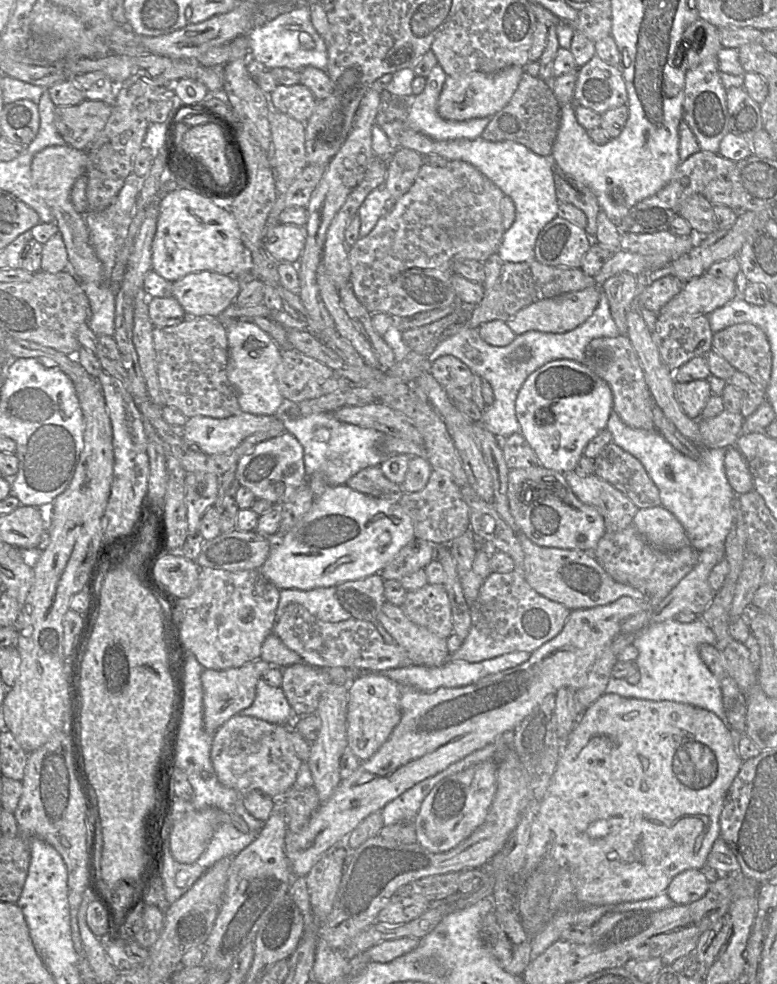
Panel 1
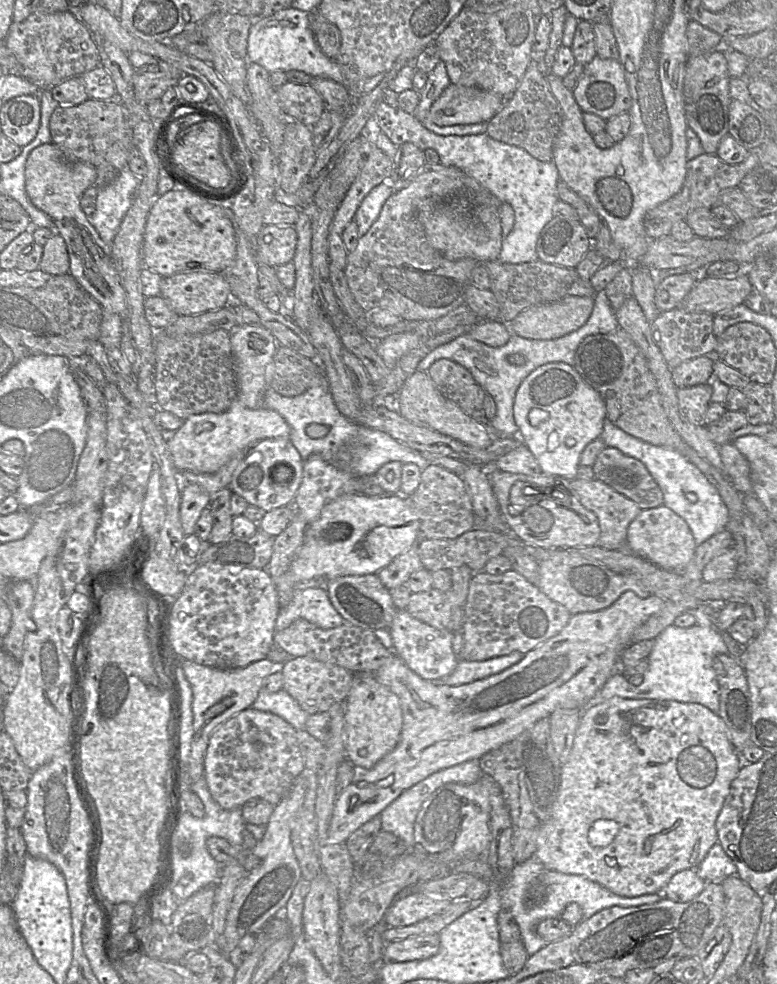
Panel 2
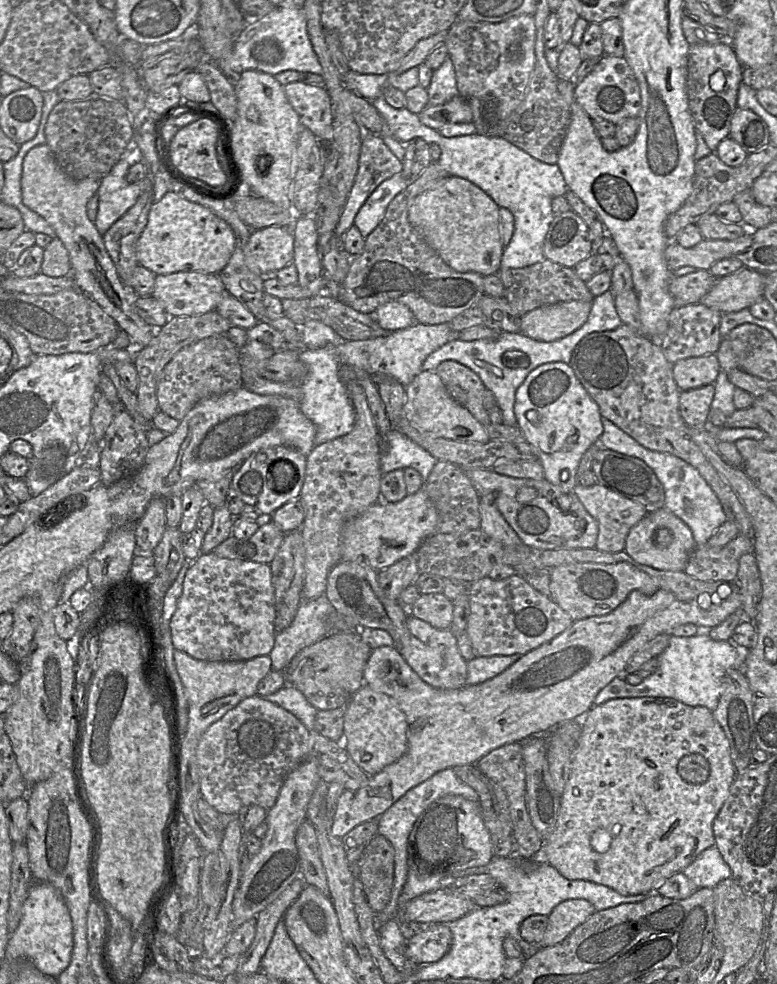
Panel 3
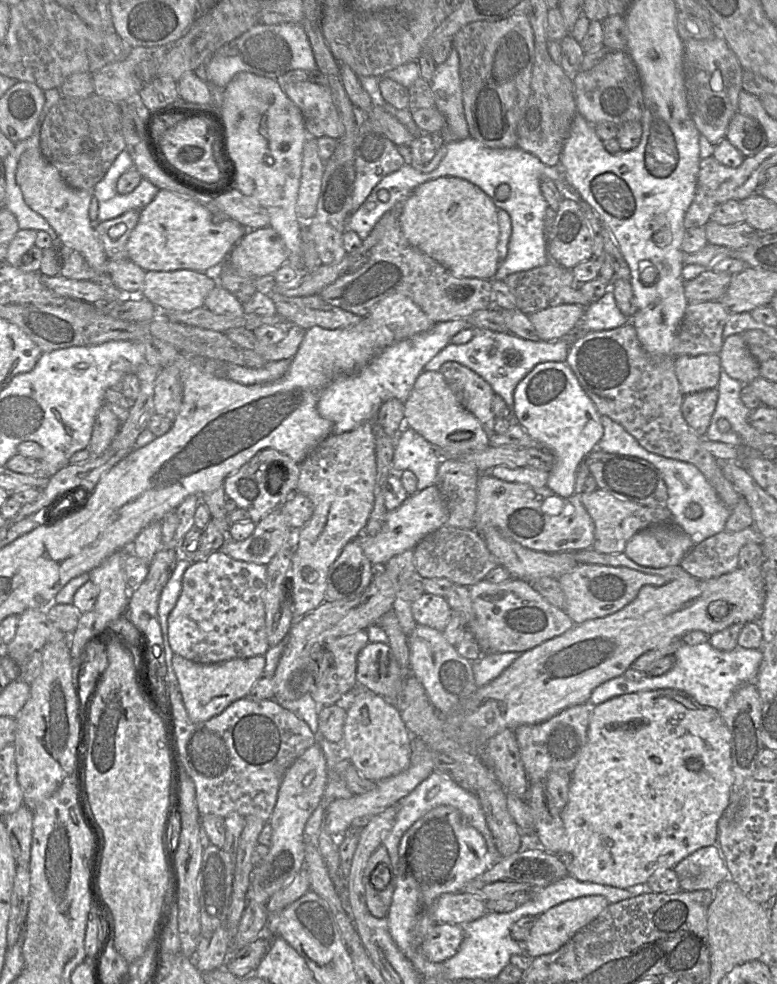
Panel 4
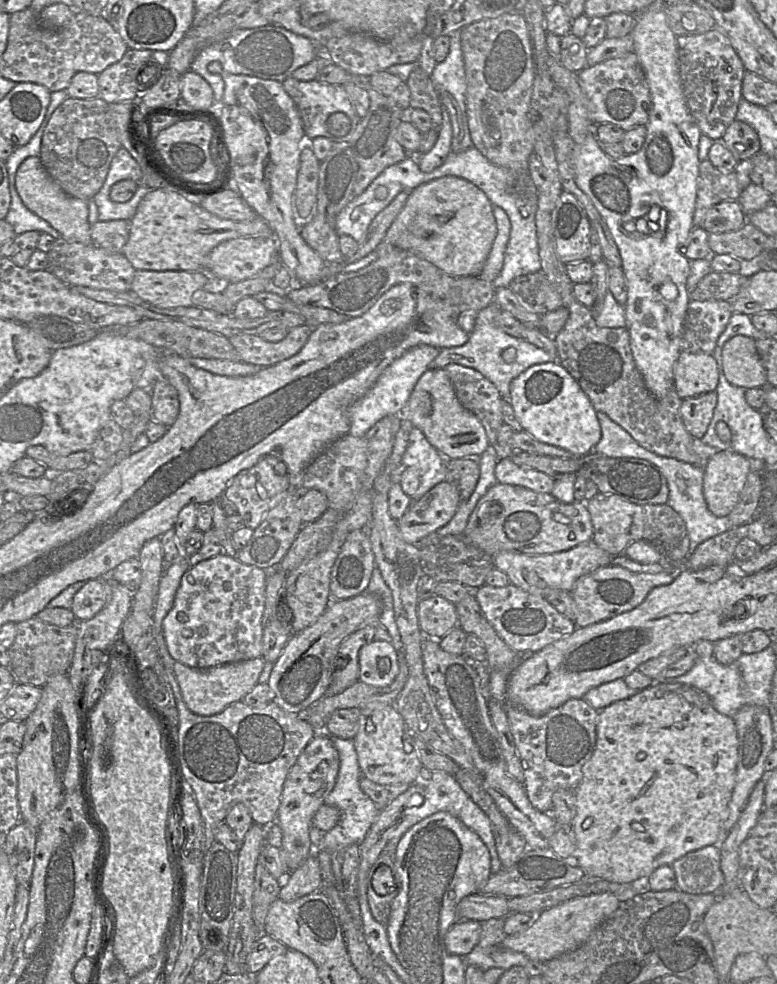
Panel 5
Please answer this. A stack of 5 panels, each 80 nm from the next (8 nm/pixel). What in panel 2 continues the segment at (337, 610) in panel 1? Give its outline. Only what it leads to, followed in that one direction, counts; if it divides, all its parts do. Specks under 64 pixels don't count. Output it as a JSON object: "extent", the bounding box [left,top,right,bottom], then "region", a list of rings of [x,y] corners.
{"extent":[276,585,346,632],"region":[[[325,585],[295,587],[292,601],[280,607],[276,619],[276,632],[303,618],[323,629],[336,628],[346,621],[332,605]]]}

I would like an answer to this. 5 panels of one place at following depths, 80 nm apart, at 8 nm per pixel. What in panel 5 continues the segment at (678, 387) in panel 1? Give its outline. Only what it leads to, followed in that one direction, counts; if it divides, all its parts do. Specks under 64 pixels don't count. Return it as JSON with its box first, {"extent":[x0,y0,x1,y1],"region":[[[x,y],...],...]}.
{"extent":[679,391,716,438],"region":[[[715,391],[682,400],[679,413],[685,429],[693,438],[704,437],[716,405]]]}

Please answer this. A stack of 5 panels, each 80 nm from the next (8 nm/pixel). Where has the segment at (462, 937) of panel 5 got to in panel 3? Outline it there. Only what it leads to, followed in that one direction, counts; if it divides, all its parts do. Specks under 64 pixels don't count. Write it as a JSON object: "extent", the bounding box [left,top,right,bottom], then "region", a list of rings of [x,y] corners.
{"extent":[405,924,452,965],"region":[[[435,924],[405,943],[405,956],[413,965],[439,961],[450,949],[452,933],[448,924]]]}

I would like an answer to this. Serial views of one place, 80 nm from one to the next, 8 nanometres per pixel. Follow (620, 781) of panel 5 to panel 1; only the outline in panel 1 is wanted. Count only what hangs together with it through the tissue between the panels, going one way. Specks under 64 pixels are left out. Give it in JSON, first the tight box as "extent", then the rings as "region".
{"extent":[512,693,742,937],"region":[[[603,693],[581,713],[563,748],[545,797],[535,813],[524,864],[519,873],[512,876],[515,909],[527,935],[533,937],[555,914],[572,907],[612,905],[658,896],[666,892],[676,875],[688,869],[701,870],[708,878],[718,878],[718,872],[706,868],[706,861],[714,842],[720,836],[720,815],[728,790],[742,763],[736,734],[726,721],[722,721],[713,712],[674,701],[651,701]]]}

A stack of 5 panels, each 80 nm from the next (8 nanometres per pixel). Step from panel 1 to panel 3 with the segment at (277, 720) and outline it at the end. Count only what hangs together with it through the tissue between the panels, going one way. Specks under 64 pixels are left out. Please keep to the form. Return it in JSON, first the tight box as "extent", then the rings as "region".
{"extent":[264,685,318,732],"region":[[[285,685],[278,692],[264,697],[264,699],[291,713],[309,732],[315,730],[315,717],[318,711],[294,687]]]}

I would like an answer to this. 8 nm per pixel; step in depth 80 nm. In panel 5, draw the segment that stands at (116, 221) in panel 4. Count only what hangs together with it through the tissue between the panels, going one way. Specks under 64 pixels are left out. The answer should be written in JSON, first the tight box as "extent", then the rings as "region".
{"extent":[91,220,130,253],"region":[[[129,220],[97,221],[91,226],[91,238],[95,245],[111,253],[121,253],[130,231]]]}

